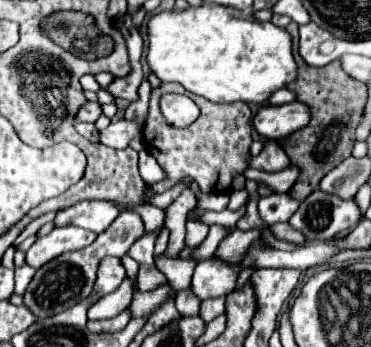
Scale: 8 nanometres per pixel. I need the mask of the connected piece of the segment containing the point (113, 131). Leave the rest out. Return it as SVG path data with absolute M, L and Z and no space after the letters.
M123 119L115 125L109 125L103 133L101 133L101 143L113 149L125 149L129 147L131 139L139 135L139 125L133 119Z

